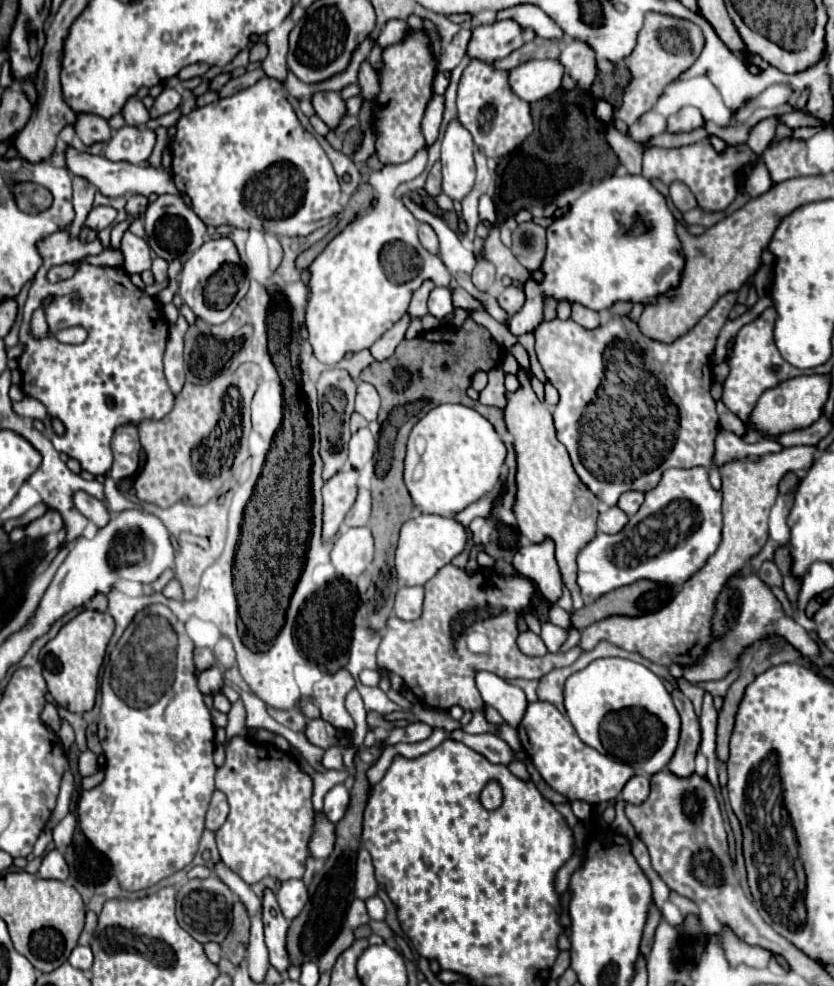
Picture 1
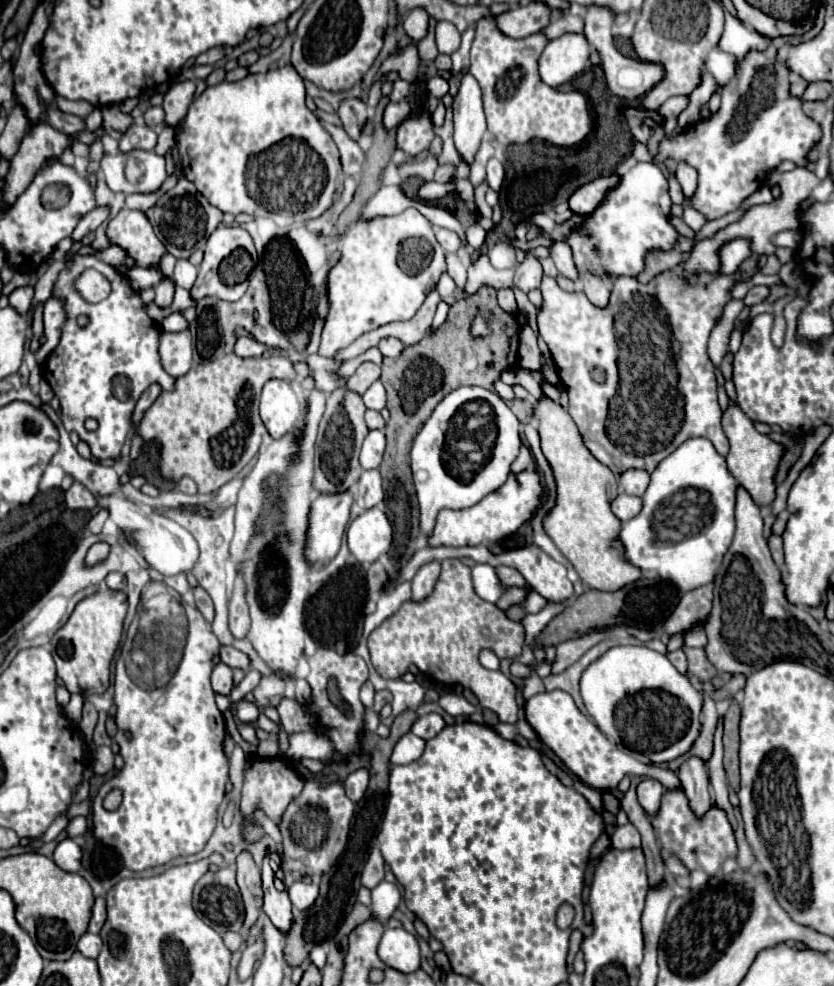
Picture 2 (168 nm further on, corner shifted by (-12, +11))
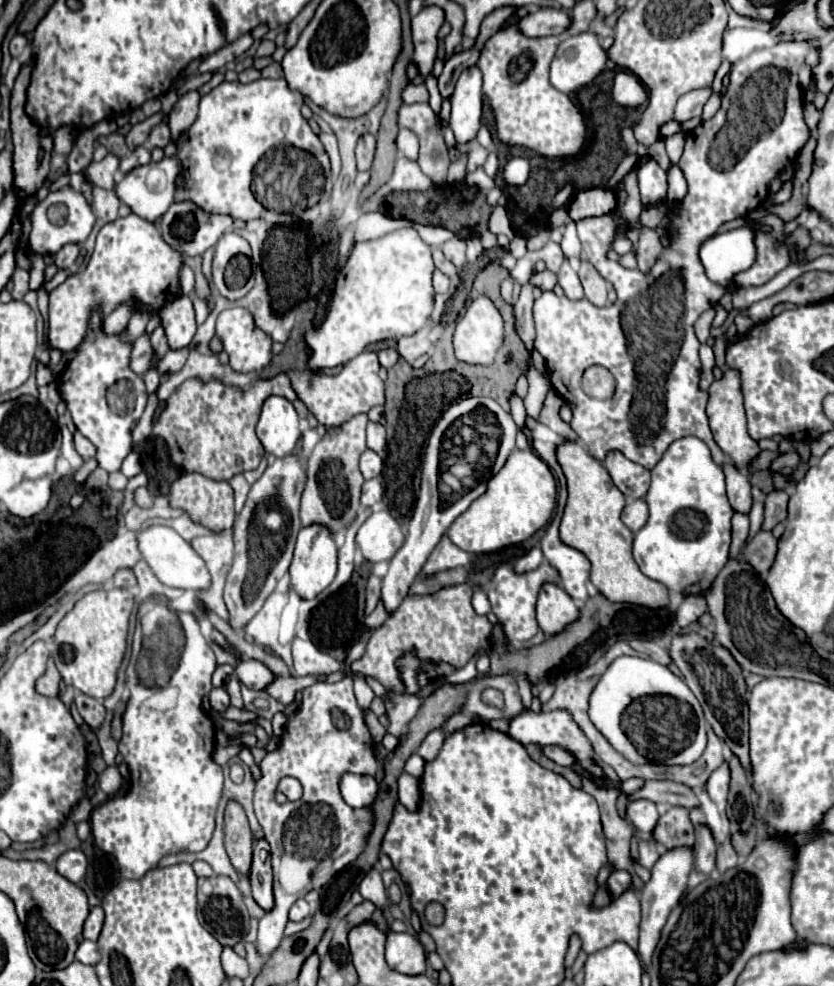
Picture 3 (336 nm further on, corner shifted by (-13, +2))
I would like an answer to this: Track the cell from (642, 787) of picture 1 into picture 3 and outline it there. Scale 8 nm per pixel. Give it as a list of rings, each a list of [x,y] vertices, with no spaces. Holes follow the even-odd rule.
[[[637,799],[627,805],[627,819],[633,823],[633,827],[645,835],[649,835],[659,819],[657,805],[647,799]]]

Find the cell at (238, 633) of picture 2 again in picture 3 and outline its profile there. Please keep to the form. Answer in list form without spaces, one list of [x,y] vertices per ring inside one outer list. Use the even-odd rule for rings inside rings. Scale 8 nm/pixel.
[[[285,455],[275,459],[263,475],[251,485],[245,507],[233,523],[235,559],[227,575],[225,605],[229,609],[229,625],[241,631],[243,625],[263,607],[265,599],[273,593],[277,581],[287,573],[299,523],[299,499],[307,481],[307,471],[299,455]]]

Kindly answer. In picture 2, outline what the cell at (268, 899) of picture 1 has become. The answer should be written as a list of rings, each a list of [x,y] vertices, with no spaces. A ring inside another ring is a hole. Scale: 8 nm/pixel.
[[[264,860],[262,864],[262,888],[264,888],[264,912],[282,934],[288,934],[292,926],[292,904],[288,900],[286,890],[278,892],[274,888],[274,870],[268,860]]]

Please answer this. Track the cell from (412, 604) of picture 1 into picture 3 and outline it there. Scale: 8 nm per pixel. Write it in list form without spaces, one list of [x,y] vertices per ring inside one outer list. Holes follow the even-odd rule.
[[[445,535],[445,537],[441,537],[441,541],[433,549],[433,553],[429,555],[427,563],[423,565],[423,575],[425,573],[439,573],[449,567],[467,565],[469,559],[471,559],[471,555],[465,553],[463,549],[459,549],[457,545],[453,545],[453,541],[449,541],[449,537]]]

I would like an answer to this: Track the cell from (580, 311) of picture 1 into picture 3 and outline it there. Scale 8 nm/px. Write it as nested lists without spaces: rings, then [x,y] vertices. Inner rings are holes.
[[[587,259],[581,261],[579,279],[581,279],[581,283],[583,283],[585,297],[587,297],[593,305],[603,307],[603,305],[607,303],[607,281],[597,273],[597,269],[595,269]]]

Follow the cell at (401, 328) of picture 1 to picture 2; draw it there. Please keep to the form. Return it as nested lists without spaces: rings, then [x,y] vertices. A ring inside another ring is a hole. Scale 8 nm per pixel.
[[[384,338],[384,340],[380,340],[378,348],[380,348],[382,356],[398,356],[404,350],[404,344],[400,344],[400,340],[396,340],[396,338]]]

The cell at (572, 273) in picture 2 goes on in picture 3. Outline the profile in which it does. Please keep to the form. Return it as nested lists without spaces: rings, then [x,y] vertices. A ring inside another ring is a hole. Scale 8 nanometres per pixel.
[[[563,265],[561,267],[561,271],[559,271],[559,285],[565,291],[565,297],[569,297],[571,301],[577,301],[577,299],[585,297],[581,281],[579,281],[579,277],[577,277],[577,273],[575,273],[575,269],[571,265]]]

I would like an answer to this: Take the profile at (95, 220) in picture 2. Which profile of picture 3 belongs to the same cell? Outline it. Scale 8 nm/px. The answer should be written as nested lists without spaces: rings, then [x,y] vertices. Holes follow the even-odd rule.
[[[65,245],[57,255],[55,255],[55,265],[57,269],[71,269],[75,259],[79,255],[79,247],[77,245]]]

